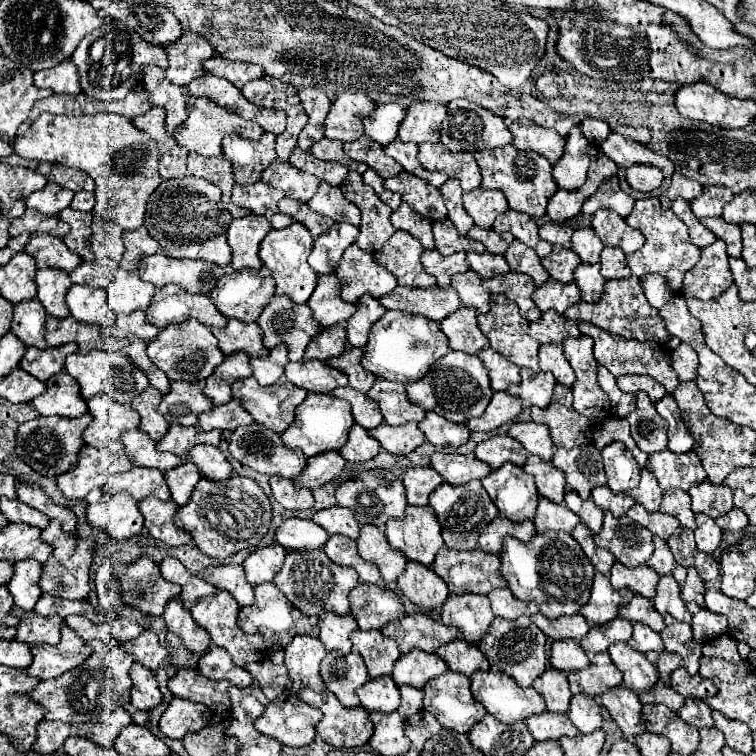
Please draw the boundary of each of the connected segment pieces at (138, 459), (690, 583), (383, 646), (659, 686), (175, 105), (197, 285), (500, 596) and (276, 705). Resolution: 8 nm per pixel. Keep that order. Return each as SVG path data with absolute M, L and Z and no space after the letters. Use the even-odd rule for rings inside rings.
M132 430L124 432L120 438L124 444L124 452L130 458L134 466L144 466L144 468L156 468L160 472L166 472L170 468L176 468L182 464L182 458L172 454L172 452L158 452L156 442L150 440L144 432Z
M688 568L688 578L686 584L682 586L682 600L684 602L696 602L698 606L706 606L704 604L704 582L700 580L696 568Z
M356 630L350 636L354 650L358 650L368 666L370 678L390 676L394 662L400 658L400 650L396 648L394 640L382 636L380 630Z
M658 680L652 690L648 690L646 694L640 696L640 702L642 704L648 704L648 702L652 702L652 704L664 704L672 712L678 712L678 708L684 704L684 696L678 694L674 688L666 686L662 680Z
M156 66L144 68L142 84L148 92L150 104L166 110L166 132L172 136L174 128L180 126L188 116L188 88L168 82L164 70Z
M154 254L140 260L140 278L144 282L162 288L166 284L176 284L188 294L210 296L216 282L224 276L224 268L204 262L204 260L176 260L164 254Z
M508 588L502 590L492 590L488 594L490 602L492 602L492 610L496 616L502 616L506 620L516 620L520 616L530 616L534 612L538 612L538 608L534 604L524 604L522 600L516 600L512 596L512 592Z
M276 698L264 710L264 716L256 720L254 728L270 738L276 738L284 746L300 748L312 744L316 736L316 722L322 712L310 704L292 698Z

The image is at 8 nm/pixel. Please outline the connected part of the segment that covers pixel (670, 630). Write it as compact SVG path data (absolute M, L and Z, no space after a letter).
M664 616L666 628L660 632L662 642L668 652L678 654L684 660L684 668L694 676L698 674L698 662L700 662L700 644L696 644L690 624L672 620L672 616Z

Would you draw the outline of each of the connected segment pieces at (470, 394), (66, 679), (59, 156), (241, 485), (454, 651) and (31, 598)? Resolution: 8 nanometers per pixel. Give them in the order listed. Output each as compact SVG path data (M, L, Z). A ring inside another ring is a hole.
M448 352L446 356L436 360L436 364L432 364L422 380L408 384L406 394L412 404L424 408L426 412L436 412L450 422L466 422L474 416L480 416L488 408L494 392L490 388L488 372L484 370L484 364L478 356Z
M104 648L96 650L88 660L80 666L64 672L56 680L44 680L34 690L28 692L32 702L44 708L42 720L60 720L66 724L80 724L80 722L98 722L102 720L104 712L120 708L130 702L130 688L132 680L128 676L130 666L134 664L134 656L124 652L122 648Z
M102 112L96 116L52 116L52 114L40 114L28 132L24 136L16 136L12 140L14 154L20 158L34 158L34 160L46 160L56 162L74 170L86 172L96 182L96 208L92 210L92 216L96 220L110 220L116 222L122 230L136 230L142 226L146 200L154 192L154 188L162 182L158 174L158 148L144 136L136 126L120 116Z
M232 476L224 482L212 482L202 478L196 484L190 502L178 508L174 524L192 536L194 544L202 554L224 560L240 550L256 548L262 536L268 532L270 520L272 510L262 488L250 478Z
M462 638L452 640L450 644L436 650L436 654L446 662L448 670L472 676L476 670L488 670L486 656L478 650L476 644L468 644Z
M24 560L14 564L14 576L8 582L8 590L18 608L28 612L34 610L34 604L42 594L38 586L40 570L42 570L42 564L38 564L36 560Z

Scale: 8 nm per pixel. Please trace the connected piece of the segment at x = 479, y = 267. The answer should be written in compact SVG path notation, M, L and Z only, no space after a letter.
M468 252L468 264L474 272L478 272L482 278L494 278L494 276L502 276L506 274L510 268L506 264L506 258L504 256L498 256L498 254L490 254L490 252L482 252L482 254L476 254L476 252Z

